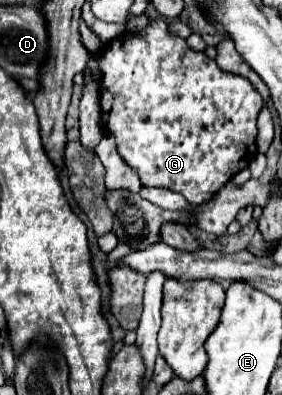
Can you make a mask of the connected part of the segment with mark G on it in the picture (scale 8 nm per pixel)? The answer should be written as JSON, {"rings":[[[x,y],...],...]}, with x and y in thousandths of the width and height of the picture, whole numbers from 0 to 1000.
{"rings":[[[539,46],[511,91],[440,81],[411,101],[397,101],[383,111],[383,127],[355,147],[355,172],[362,172],[362,218],[355,218],[362,314],[369,314],[369,324],[383,324],[383,334],[397,334],[411,344],[411,370],[418,370],[418,385],[426,385],[433,405],[489,430],[489,446],[496,446],[504,466],[518,466],[518,471],[582,471],[582,476],[638,486],[674,516],[716,516],[766,481],[780,481],[837,435],[872,425],[887,415],[887,405],[908,395],[908,299],[915,299],[915,284],[929,278],[929,243],[894,218],[894,208],[879,208],[858,192],[780,177],[766,167],[766,157],[752,147],[738,147],[723,132],[695,132],[695,127],[667,122],[652,96],[610,91],[596,81],[589,51],[546,51]]]}

